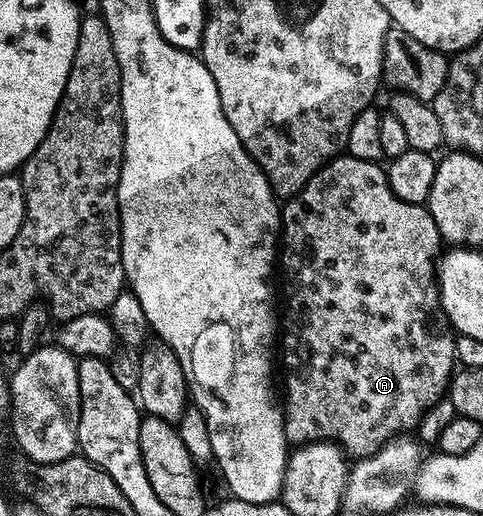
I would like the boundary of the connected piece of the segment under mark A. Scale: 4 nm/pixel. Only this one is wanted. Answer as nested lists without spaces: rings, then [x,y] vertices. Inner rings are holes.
[[[337,155],[332,158],[328,164],[322,166],[317,173],[302,187],[302,191],[296,194],[283,206],[282,209],[282,265],[284,261],[284,273],[288,276],[288,310],[285,311],[284,317],[288,320],[288,334],[284,337],[284,385],[288,388],[288,394],[283,394],[282,408],[284,410],[284,435],[286,439],[296,447],[305,443],[313,443],[315,441],[330,441],[340,446],[349,458],[359,459],[370,456],[372,453],[378,452],[388,441],[399,438],[401,435],[408,435],[419,426],[423,420],[425,413],[432,408],[437,401],[445,396],[446,390],[452,380],[452,374],[457,368],[456,360],[456,338],[457,334],[453,330],[453,325],[448,321],[447,313],[443,309],[440,301],[440,286],[437,280],[438,261],[441,256],[442,238],[438,227],[434,223],[434,219],[430,215],[430,211],[424,205],[415,205],[414,203],[406,203],[402,199],[398,199],[398,195],[392,193],[392,188],[388,182],[388,174],[375,161],[367,161],[366,159],[358,159],[347,155]]]

